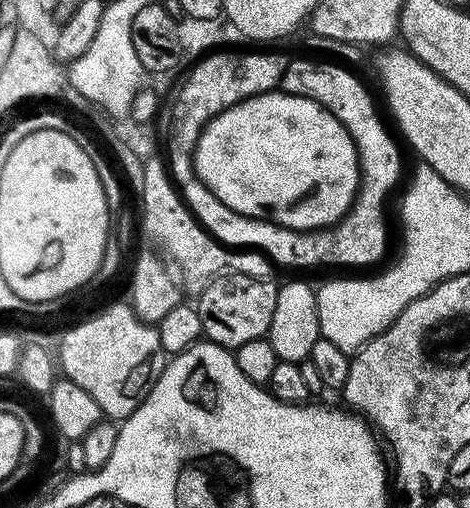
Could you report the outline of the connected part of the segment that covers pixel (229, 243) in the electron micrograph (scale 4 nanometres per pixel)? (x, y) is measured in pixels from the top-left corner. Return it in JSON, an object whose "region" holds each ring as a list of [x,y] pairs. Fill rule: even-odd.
{"region":[[[359,163],[361,172],[361,186],[355,195],[351,207],[343,214],[342,219],[334,227],[325,227],[317,231],[294,231],[288,227],[282,227],[276,223],[266,223],[264,227],[257,227],[257,219],[237,213],[221,204],[225,209],[225,242],[223,247],[227,249],[254,249],[269,257],[272,264],[280,263],[283,267],[319,267],[322,263],[348,263],[351,267],[367,267],[375,263],[387,251],[387,219],[383,216],[383,206],[399,179],[399,174],[405,171],[405,163]],[[271,231],[277,232],[274,239]],[[277,245],[277,253],[271,255],[271,246]]]}

